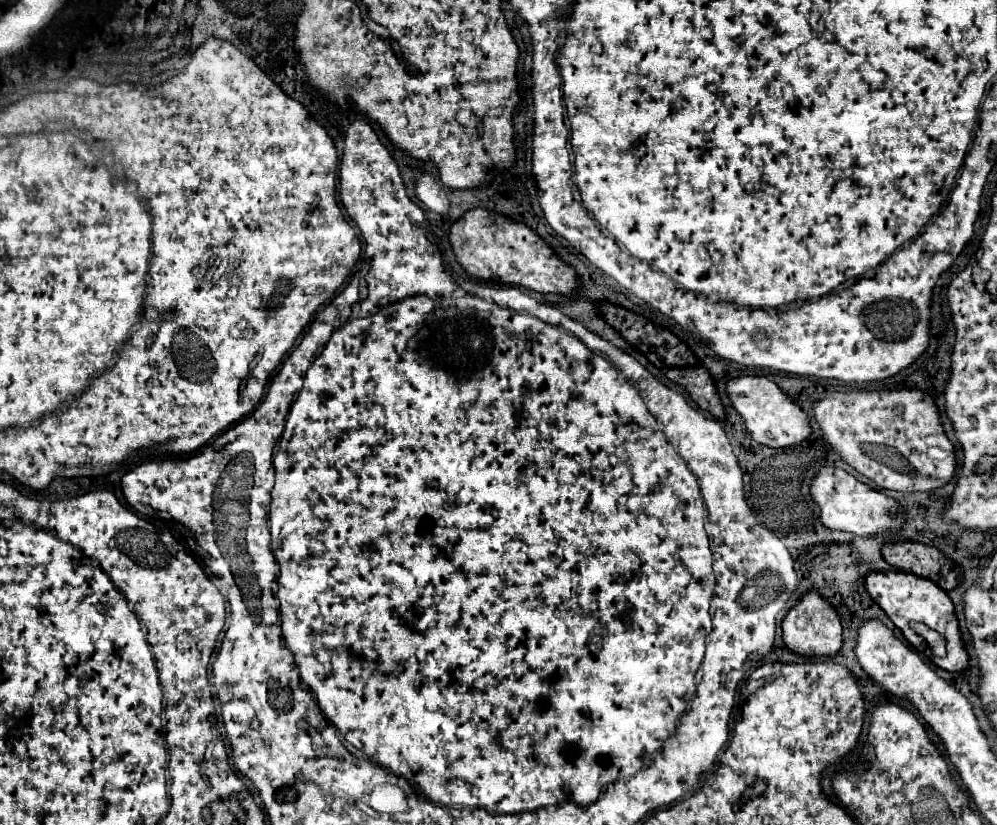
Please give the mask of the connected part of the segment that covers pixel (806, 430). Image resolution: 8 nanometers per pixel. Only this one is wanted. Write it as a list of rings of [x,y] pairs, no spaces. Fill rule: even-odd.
[[[740,376],[728,382],[728,396],[732,400],[732,406],[740,412],[746,430],[754,436],[756,442],[770,446],[770,448],[784,448],[784,446],[796,446],[810,438],[812,426],[804,410],[788,396],[784,394],[772,380],[764,376]]]

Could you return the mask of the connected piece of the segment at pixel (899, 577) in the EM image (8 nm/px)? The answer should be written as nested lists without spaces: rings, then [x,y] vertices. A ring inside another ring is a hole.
[[[872,572],[866,576],[866,590],[870,594],[870,598],[888,614],[888,618],[902,630],[904,638],[920,652],[926,654],[930,660],[936,662],[936,658],[930,654],[930,648],[926,644],[926,640],[916,634],[910,626],[910,622],[922,622],[928,628],[940,632],[946,638],[946,658],[938,658],[936,666],[940,666],[942,670],[948,672],[966,672],[970,666],[970,658],[966,652],[966,646],[962,642],[962,634],[960,634],[960,626],[958,626],[958,618],[954,614],[954,604],[950,600],[950,596],[936,586],[932,580],[924,580],[920,576],[908,574],[908,572]]]

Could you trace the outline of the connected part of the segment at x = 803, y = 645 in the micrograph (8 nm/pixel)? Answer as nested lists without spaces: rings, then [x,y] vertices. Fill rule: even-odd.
[[[810,590],[786,612],[782,620],[782,638],[786,646],[804,656],[832,656],[842,648],[842,624],[836,614],[836,608],[818,592]]]

